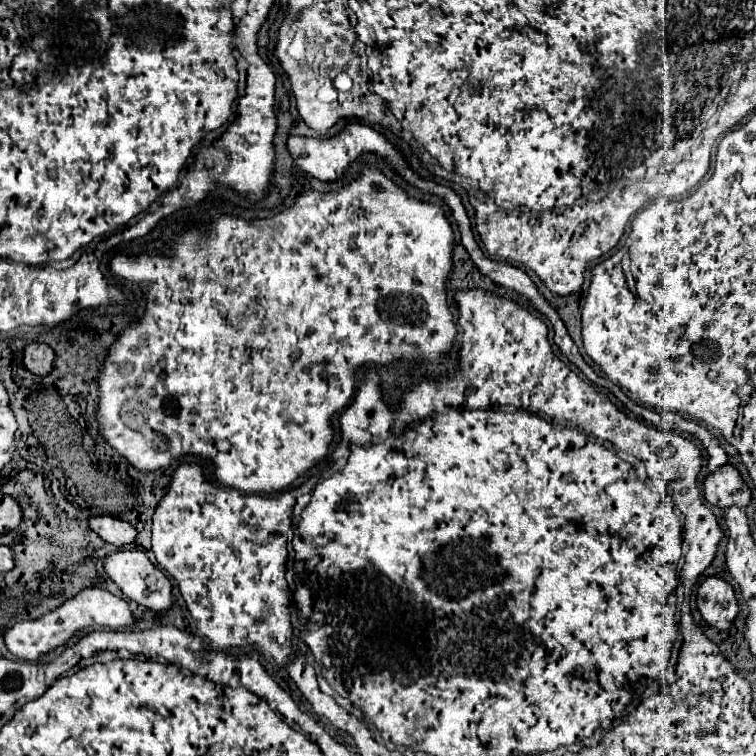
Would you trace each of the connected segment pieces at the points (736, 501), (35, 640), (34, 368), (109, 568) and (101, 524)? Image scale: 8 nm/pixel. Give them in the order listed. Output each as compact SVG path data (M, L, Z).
M724 465L722 469L706 477L704 497L710 505L720 509L728 509L732 505L744 509L752 499L752 491L732 465Z
M88 589L78 593L74 599L68 599L62 607L36 621L18 621L10 631L4 635L4 643L12 655L24 661L38 661L42 655L66 645L78 631L90 627L108 627L108 629L124 629L134 625L136 617L130 611L124 599L114 597L104 589Z
M30 343L24 349L24 367L34 375L48 375L54 367L54 351L44 343Z
M118 551L106 559L104 567L106 567L106 573L112 577L112 581L122 589L122 593L126 597L134 599L138 605L148 607L156 613L164 613L164 611L172 609L172 605L174 605L172 583L158 567L154 567L150 563L150 559L146 557L144 551Z
M100 515L100 517L92 517L90 519L90 529L94 533L98 533L106 543L116 545L116 547L124 547L136 541L136 529L122 521L122 519L114 519L110 515Z

